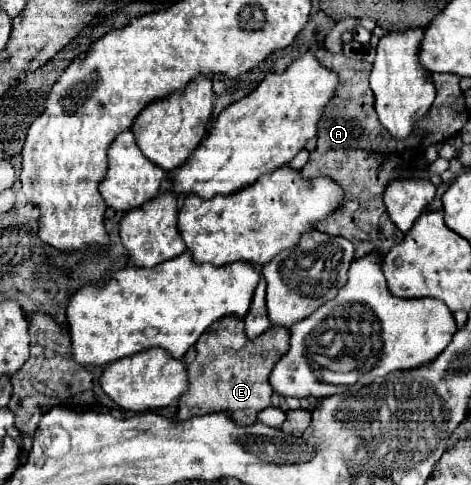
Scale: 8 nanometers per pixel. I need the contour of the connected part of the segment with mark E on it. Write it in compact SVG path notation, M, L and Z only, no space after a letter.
M238 318L216 320L196 342L196 358L188 366L188 390L178 398L178 420L226 412L238 426L256 422L256 414L270 406L272 386L268 376L288 352L288 332L272 328L256 340L248 340L244 322Z

